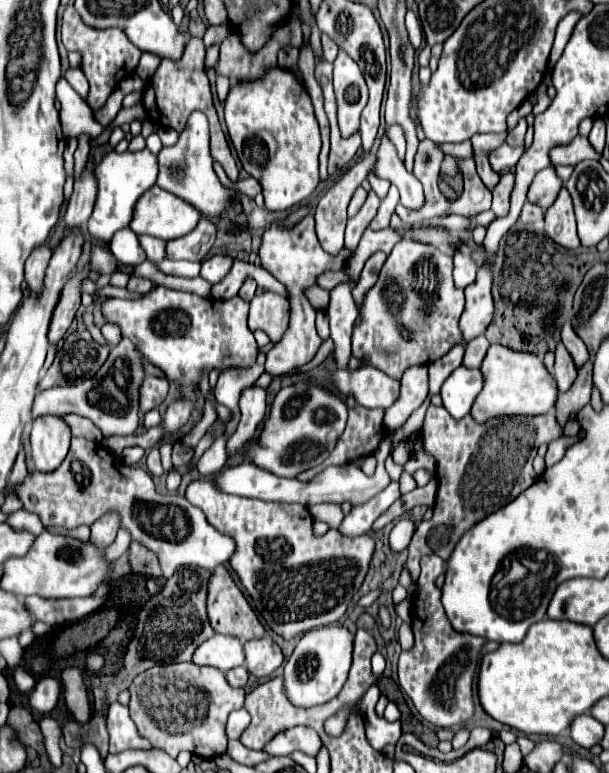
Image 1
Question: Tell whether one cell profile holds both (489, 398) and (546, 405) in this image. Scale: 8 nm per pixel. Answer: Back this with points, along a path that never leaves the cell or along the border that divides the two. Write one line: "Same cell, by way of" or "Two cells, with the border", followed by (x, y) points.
Same cell, by way of (517, 404)

